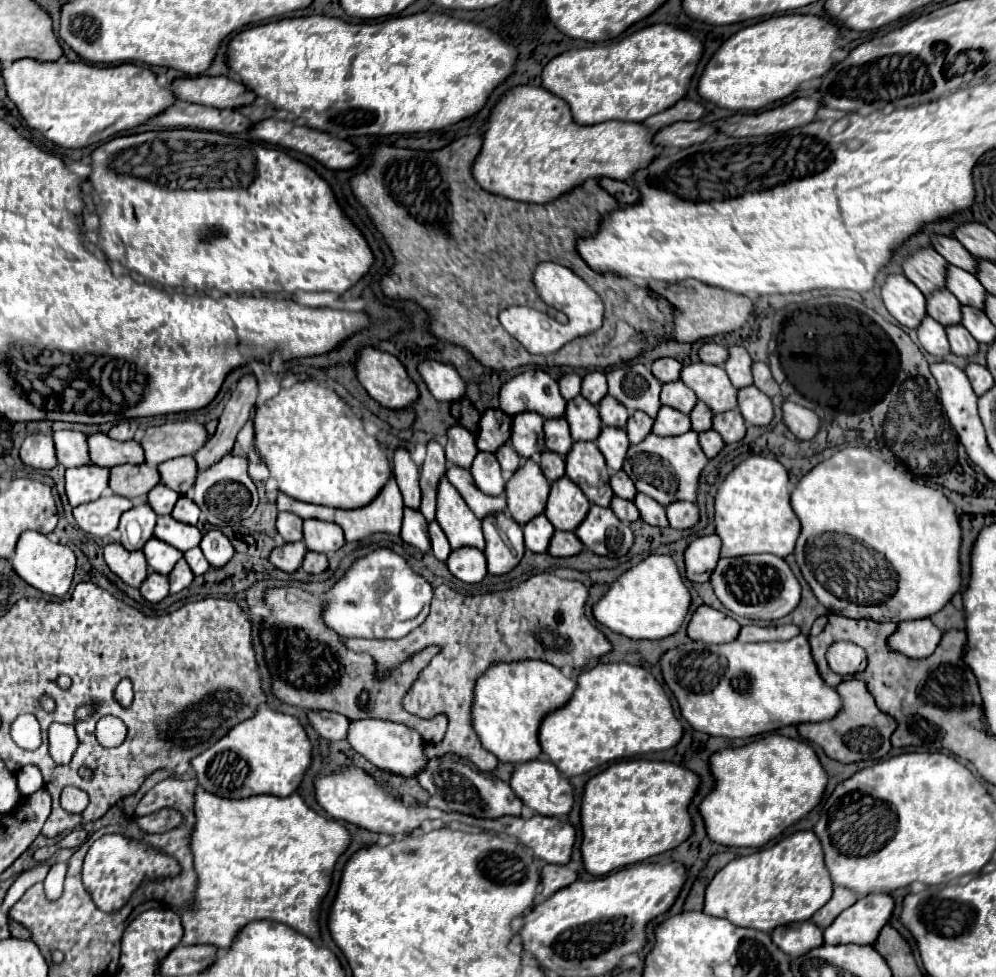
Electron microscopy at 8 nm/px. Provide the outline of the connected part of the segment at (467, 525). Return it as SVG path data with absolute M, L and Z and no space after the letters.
M441 479L439 495L437 495L437 523L447 535L451 549L459 547L477 547L485 549L485 537L481 531L481 521L469 513L465 501L447 479Z

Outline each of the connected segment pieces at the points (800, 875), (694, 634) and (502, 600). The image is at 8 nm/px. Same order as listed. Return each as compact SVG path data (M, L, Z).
M797 831L773 847L739 857L725 865L709 883L703 913L723 917L737 927L771 933L779 925L807 921L833 893L833 881L823 863L823 849L811 831Z
M707 605L695 611L687 627L687 635L701 643L729 643L737 639L739 631L741 625L735 619Z
M551 573L533 575L529 581L521 583L517 589L477 593L475 596L464 595L447 585L439 585L435 589L435 593L433 593L429 617L423 621L423 625L413 629L413 633L401 637L401 641L347 639L347 647L353 649L353 651L369 653L373 657L373 661L375 661L377 675L387 677L397 665L401 665L403 661L407 661L409 657L419 653L423 647L441 645L441 653L433 657L429 667L421 671L419 679L415 681L411 691L405 695L403 707L411 715L417 715L417 717L423 717L423 719L431 719L431 717L435 717L439 713L447 715L449 727L447 727L445 739L439 745L425 745L425 753L429 757L443 757L445 753L453 753L453 755L459 755L463 759L469 759L471 763L475 763L475 767L489 773L489 771L493 771L497 767L499 761L497 761L497 757L493 757L493 753L489 753L481 745L477 733L473 733L473 727L471 727L471 705L473 705L475 681L495 663L541 659L541 661L547 661L547 663L551 663L555 667L571 665L575 669L583 669L589 659L599 659L599 657L607 655L611 651L609 639L585 617L587 597L589 597L589 591L587 591L587 587L583 583L569 581L569 579L559 579L559 577L551 575Z

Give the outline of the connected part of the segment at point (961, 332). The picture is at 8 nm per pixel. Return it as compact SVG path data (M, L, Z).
M951 325L947 327L947 337L951 343L951 351L961 357L973 357L979 349L979 343L967 333L963 325Z

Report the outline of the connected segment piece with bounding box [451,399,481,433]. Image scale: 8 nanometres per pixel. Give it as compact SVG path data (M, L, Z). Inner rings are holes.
M467 399L461 401L461 403L457 403L457 405L453 403L451 413L453 413L453 417L459 421L459 425L465 425L465 429L469 429L471 433L477 431L481 413L479 413L475 407L471 407L471 403L469 403Z

